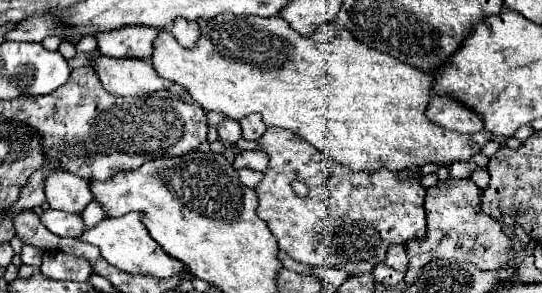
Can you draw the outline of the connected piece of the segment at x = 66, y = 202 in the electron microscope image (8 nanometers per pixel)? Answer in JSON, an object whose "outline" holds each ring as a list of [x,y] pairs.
{"outline":[[[55,172],[55,176],[49,176],[45,184],[45,194],[49,208],[69,214],[81,214],[85,206],[93,200],[89,182],[71,172]]]}

